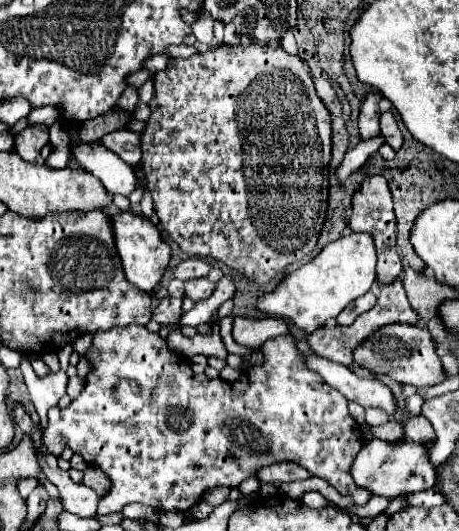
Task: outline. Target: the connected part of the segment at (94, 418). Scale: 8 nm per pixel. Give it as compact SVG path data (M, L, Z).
M128 325L128 327L122 327L122 329L98 331L98 333L94 333L90 349L82 355L90 363L90 371L86 375L86 389L82 389L82 393L76 399L72 399L72 403L66 409L52 407L48 411L48 429L46 429L46 433L42 433L42 441L44 441L44 437L48 441L62 437L72 447L74 453L78 453L78 455L84 457L84 461L88 465L100 467L110 477L112 487L110 487L108 495L104 495L100 499L100 503L98 503L98 513L100 515L122 511L122 507L126 507L130 503L142 503L142 505L152 507L154 511L188 511L190 507L194 507L200 501L200 497L204 495L204 491L214 489L218 485L222 485L222 487L238 487L244 479L256 475L262 467L266 467L270 463L276 463L276 461L294 461L294 463L298 463L298 465L306 467L310 473L314 473L316 477L322 477L324 481L328 481L342 495L352 495L354 501L356 501L356 505L364 505L370 499L370 493L366 489L356 487L354 481L352 481L352 475L350 475L350 465L352 465L354 457L358 455L358 451L362 447L362 433L360 433L360 427L356 429L356 421L348 413L348 399L340 391L332 389L326 383L322 383L320 375L316 375L314 371L310 371L310 369L304 367L302 355L296 349L292 337L268 339L262 345L262 353L264 353L262 365L254 365L254 367L246 369L238 377L238 381L230 383L230 381L224 381L220 377L208 379L206 375L194 373L186 357L170 351L168 345L166 345L166 339L162 339L158 333L150 333L142 325Z

